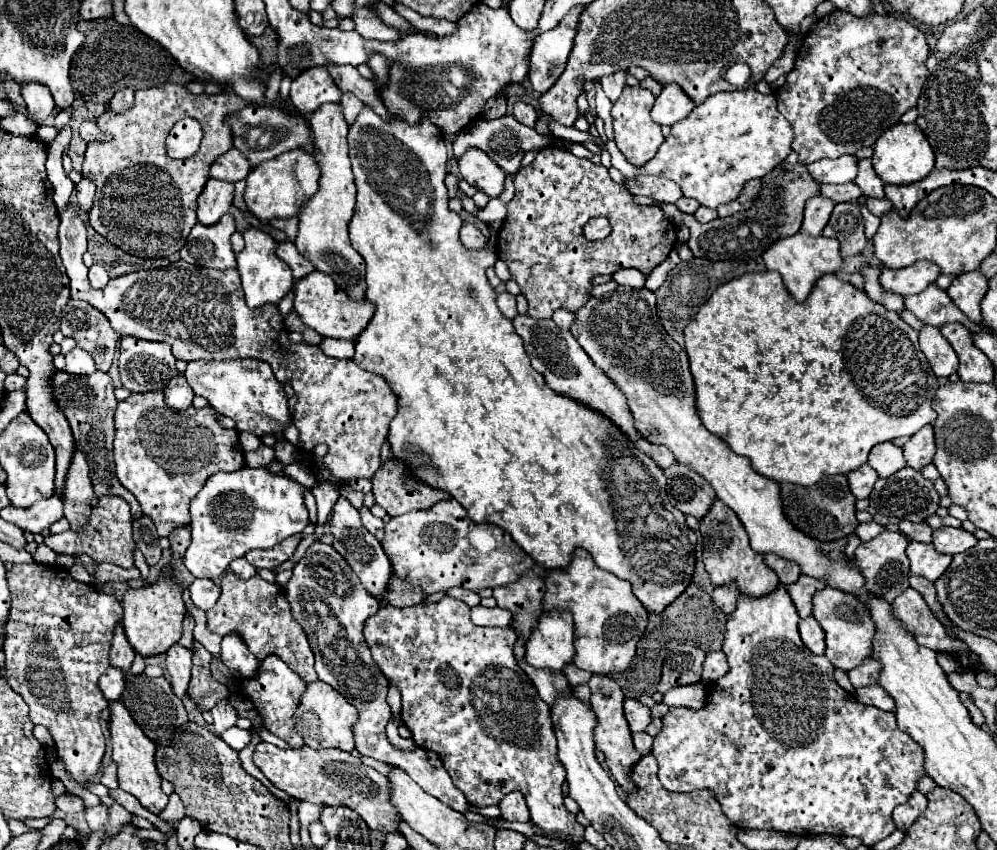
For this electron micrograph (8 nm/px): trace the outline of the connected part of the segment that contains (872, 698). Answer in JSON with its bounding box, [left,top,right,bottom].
[852,685,896,711]

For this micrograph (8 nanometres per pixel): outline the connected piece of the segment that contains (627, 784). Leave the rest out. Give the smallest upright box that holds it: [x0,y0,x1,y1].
[590,675,642,793]

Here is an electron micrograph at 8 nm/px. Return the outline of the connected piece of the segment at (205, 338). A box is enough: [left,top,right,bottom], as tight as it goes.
[60,201,396,479]

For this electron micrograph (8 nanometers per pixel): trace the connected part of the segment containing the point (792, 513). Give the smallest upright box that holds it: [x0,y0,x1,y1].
[780,475,858,541]

